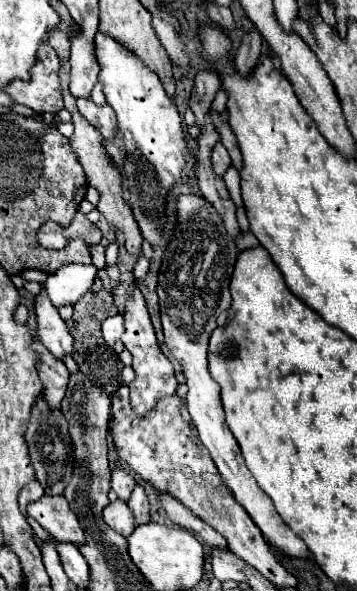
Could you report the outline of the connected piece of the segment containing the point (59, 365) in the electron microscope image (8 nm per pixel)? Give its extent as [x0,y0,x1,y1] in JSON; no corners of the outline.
[32,340,68,408]

